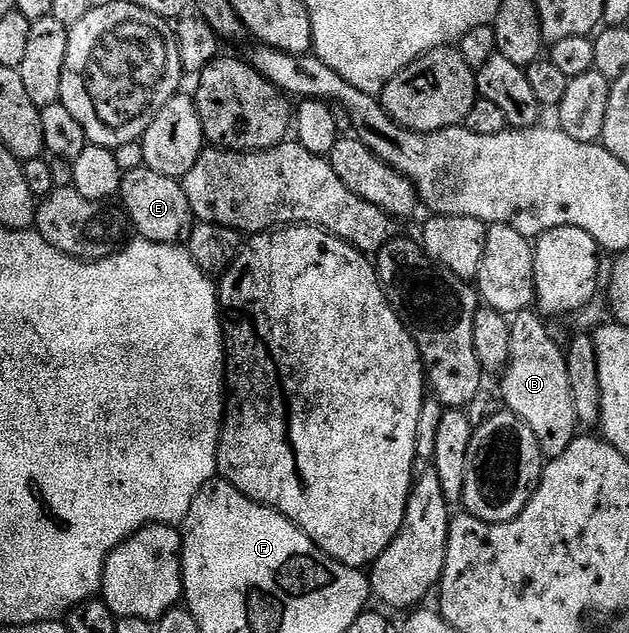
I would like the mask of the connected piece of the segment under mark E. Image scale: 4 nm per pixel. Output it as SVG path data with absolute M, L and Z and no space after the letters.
M137 164L134 170L129 170L126 174L124 171L120 175L120 194L121 202L125 205L125 210L140 237L150 238L152 242L176 243L180 239L177 237L186 233L190 225L191 211L185 190L177 178L169 178L166 174L150 170L144 164Z

